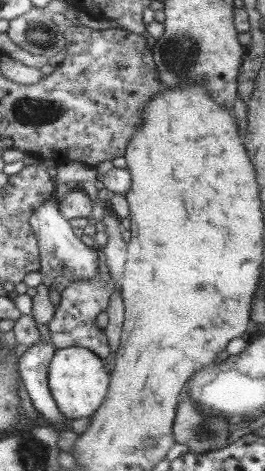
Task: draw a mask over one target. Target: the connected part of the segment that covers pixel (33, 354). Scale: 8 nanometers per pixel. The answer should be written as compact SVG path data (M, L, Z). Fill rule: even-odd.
M38 342L29 347L17 358L17 370L20 371L22 385L30 398L34 410L52 426L62 426L66 419L56 407L51 390L47 386L47 367L55 354L55 345Z

